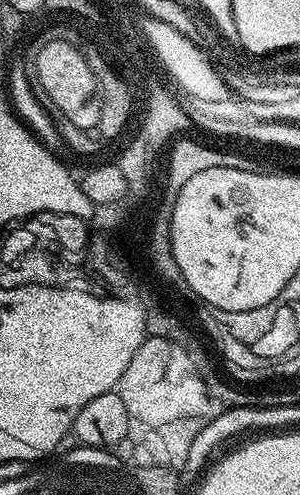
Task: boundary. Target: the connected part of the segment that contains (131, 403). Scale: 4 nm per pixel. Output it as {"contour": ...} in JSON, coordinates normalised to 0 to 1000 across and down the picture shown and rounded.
{"contour":[[[490,679],[467,695],[387,784],[430,844],[510,867],[523,855],[653,834],[680,822],[680,806],[700,798],[690,772],[680,774],[633,745],[633,729],[613,705],[603,693],[503,679]]]}

